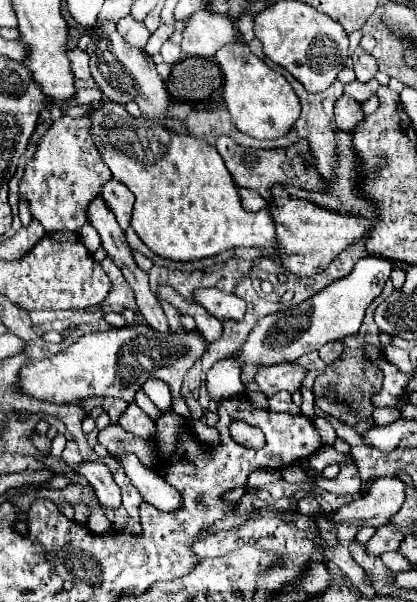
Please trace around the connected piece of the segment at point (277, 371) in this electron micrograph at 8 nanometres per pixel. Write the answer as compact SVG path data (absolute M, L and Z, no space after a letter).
M274 364L268 368L258 368L256 372L256 384L260 392L270 398L280 390L294 392L302 386L302 380L306 378L308 370L300 364Z

